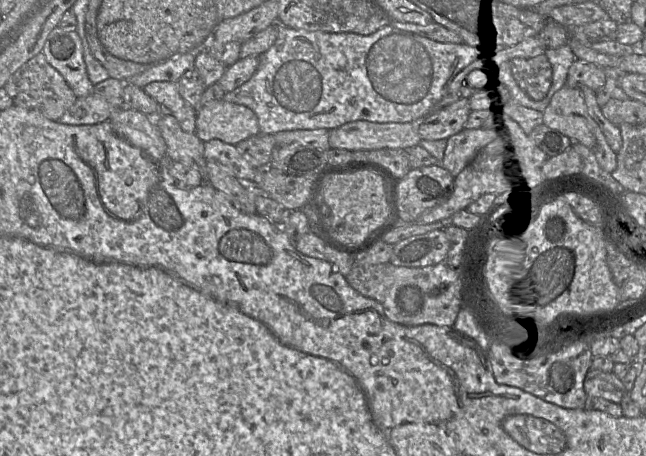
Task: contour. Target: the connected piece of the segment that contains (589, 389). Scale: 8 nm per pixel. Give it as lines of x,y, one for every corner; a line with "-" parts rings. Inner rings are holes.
593,369
585,376
584,390
589,397
601,397
617,404
626,393
621,379
613,372

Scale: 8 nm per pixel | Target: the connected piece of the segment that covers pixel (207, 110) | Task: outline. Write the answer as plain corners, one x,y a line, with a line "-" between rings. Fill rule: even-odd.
222,99
197,109
195,134
203,142
219,139
236,145
258,133
258,118
245,105

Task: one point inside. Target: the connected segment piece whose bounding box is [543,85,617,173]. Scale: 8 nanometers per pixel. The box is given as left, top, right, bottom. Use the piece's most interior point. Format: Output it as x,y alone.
567,112

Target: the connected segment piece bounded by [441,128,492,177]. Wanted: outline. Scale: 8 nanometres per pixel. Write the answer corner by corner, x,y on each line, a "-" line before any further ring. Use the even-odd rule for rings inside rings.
464,128
459,133
449,137
441,165
453,177
456,177
473,161
477,153
490,142
491,135
481,128

